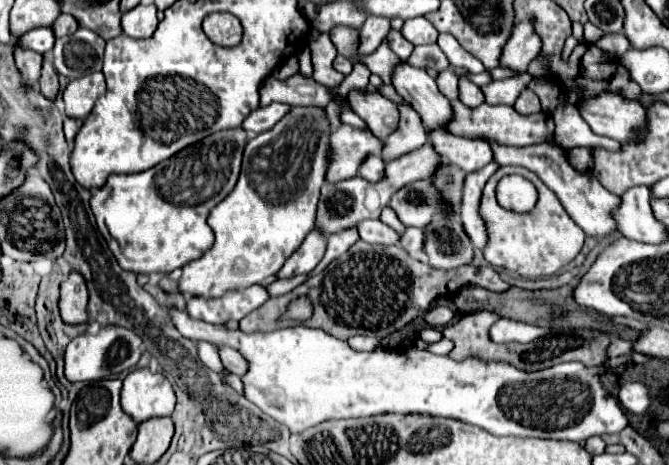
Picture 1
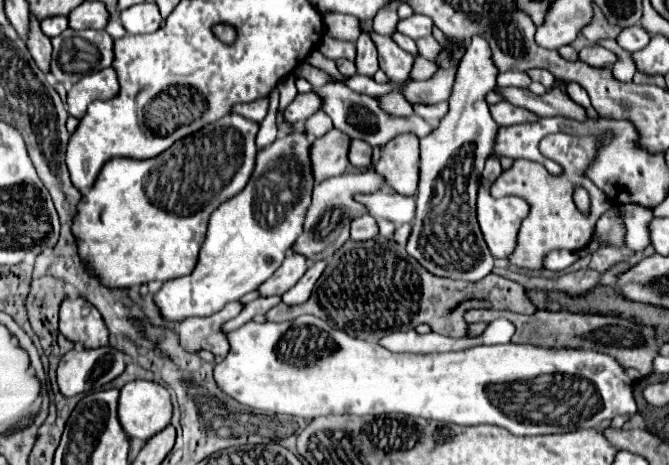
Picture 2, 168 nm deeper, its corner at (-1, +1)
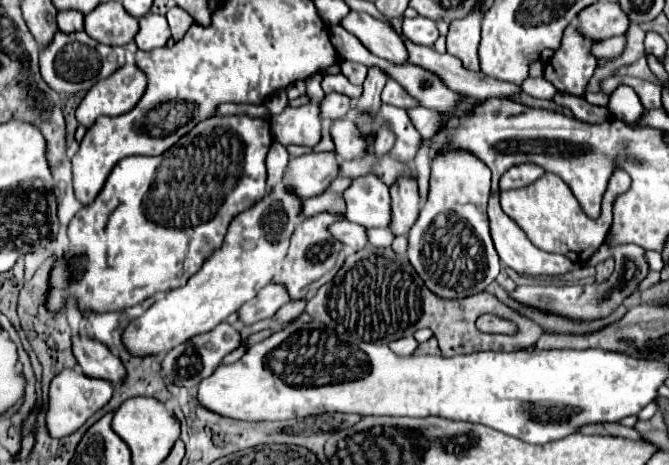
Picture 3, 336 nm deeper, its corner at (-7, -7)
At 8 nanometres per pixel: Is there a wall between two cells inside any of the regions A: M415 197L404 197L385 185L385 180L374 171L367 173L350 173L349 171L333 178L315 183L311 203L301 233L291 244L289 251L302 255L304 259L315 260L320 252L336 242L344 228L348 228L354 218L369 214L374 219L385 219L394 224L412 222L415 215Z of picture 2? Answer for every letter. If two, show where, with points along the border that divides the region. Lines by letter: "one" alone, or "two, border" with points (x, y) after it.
A: two, border (384, 185), (381, 184), (371, 192), (357, 192), (352, 197), (363, 205), (367, 213)

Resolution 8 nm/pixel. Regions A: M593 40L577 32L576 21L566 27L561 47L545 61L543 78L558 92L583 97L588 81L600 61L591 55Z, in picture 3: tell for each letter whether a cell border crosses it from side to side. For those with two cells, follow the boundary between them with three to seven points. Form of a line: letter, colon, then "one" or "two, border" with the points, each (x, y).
A: one

